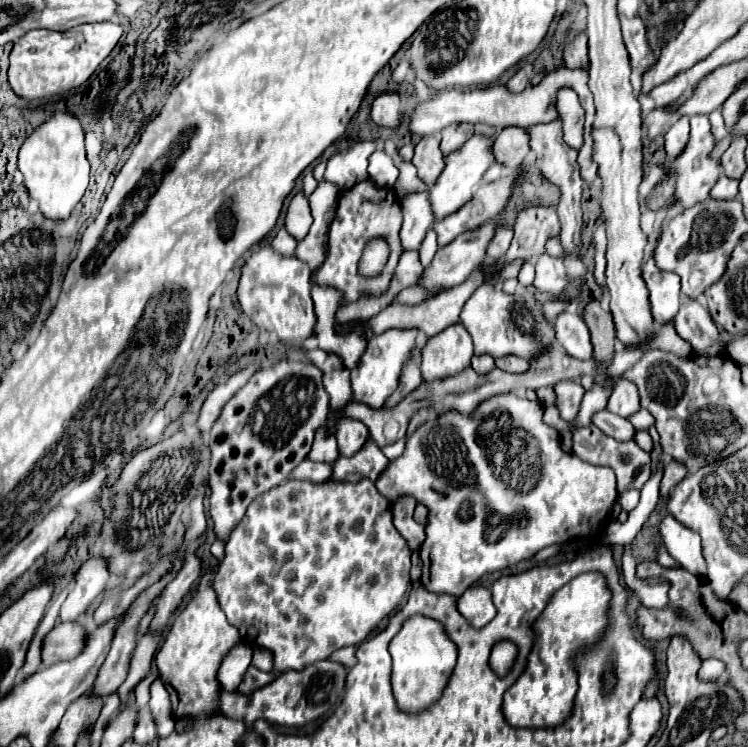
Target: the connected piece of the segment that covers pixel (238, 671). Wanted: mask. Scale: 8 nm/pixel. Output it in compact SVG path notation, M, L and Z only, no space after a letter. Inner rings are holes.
M239 642L223 658L223 662L217 670L217 680L227 692L237 690L239 682L243 680L243 674L247 670L247 666L251 664L251 656L253 656L253 648L249 644L245 646L245 642Z

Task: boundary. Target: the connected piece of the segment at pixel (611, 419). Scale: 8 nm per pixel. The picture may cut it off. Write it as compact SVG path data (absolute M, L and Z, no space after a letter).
M603 410L599 412L599 416L595 416L593 424L597 428L601 428L607 436L619 440L619 442L629 442L635 438L635 428L633 424L627 420L627 418L621 418L621 416L615 416L611 414L609 410Z

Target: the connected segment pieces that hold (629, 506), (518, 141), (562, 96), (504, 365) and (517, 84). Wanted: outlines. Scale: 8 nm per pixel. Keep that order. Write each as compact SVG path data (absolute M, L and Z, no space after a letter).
M631 489L619 494L618 503L621 508L627 512L633 510L640 499L640 491Z
M503 128L495 138L491 152L499 164L505 168L517 168L525 156L529 154L529 144L527 144L527 132L523 128Z
M565 86L559 88L557 92L557 114L563 122L563 140L571 148L579 148L583 142L583 122L585 122L585 112L577 100L577 94L573 88Z
M505 356L495 360L497 368L509 372L509 374L525 374L529 370L529 362L527 360L519 360L517 356Z
M527 64L527 66L523 66L523 68L519 68L519 72L515 74L515 76L511 76L509 80L507 80L507 90L509 92L523 92L525 88L527 88L527 84L529 84L529 80L531 80L531 76L533 76L533 66L531 64Z

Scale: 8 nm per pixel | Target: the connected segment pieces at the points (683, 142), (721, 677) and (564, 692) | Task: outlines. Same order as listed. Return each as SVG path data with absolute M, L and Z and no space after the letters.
M683 118L679 122L673 124L673 128L669 128L669 132L665 134L665 152L666 160L664 166L668 166L668 161L674 160L687 146L689 140L689 118Z
M709 658L701 664L699 668L699 680L703 682L716 682L718 684L726 682L728 679L726 668L723 666L723 662L715 660L715 658Z
M579 574L559 588L555 596L561 596L561 600L551 600L541 616L531 624L535 638L527 656L527 666L503 698L505 720L515 728L557 728L573 714L577 676L571 668L571 656L577 648L599 640L607 622L605 612L611 592L607 590L601 574Z

